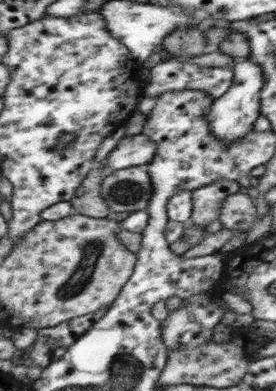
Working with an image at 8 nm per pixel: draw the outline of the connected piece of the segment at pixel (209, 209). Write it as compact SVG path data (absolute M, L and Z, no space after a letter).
M228 179L192 190L193 217L185 227L194 225L194 227L205 229L208 223L220 217L224 199L238 191L240 191L240 184L236 181L228 181Z

